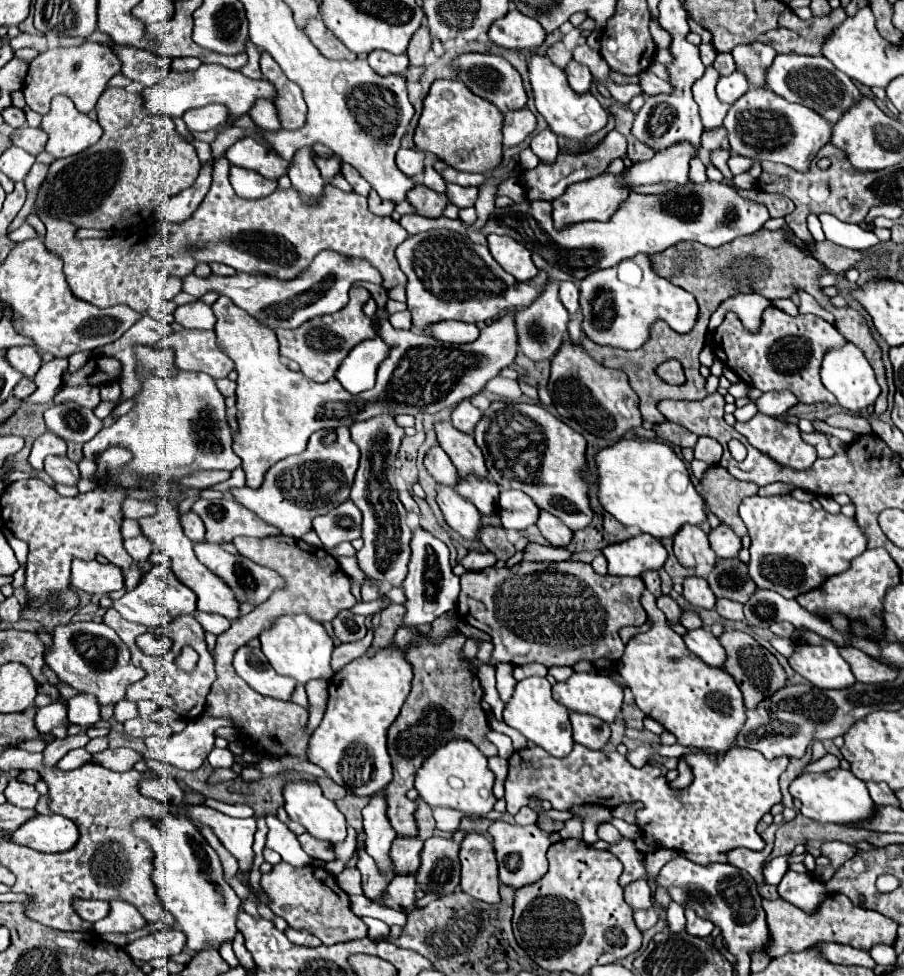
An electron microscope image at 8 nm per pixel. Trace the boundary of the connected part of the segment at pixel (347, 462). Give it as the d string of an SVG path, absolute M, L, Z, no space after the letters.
M348 427L322 429L310 437L304 453L286 457L270 467L260 489L230 489L230 495L254 511L260 519L278 527L282 535L300 539L304 533L312 531L312 519L316 515L326 515L350 499L350 487L354 483L358 459L360 451L352 441Z

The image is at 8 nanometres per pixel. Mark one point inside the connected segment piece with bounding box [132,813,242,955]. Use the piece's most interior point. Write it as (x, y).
(190, 880)

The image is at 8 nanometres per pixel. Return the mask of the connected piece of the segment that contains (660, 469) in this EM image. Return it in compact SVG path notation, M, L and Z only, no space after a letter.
M620 439L596 453L600 505L622 525L638 527L652 537L672 537L684 523L706 521L704 501L696 493L684 461L662 441Z

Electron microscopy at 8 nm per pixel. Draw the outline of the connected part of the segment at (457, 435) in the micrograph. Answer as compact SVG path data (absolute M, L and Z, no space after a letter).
M438 421L434 425L434 431L436 431L440 447L450 455L452 463L456 465L462 477L466 477L468 473L474 473L478 477L488 475L482 451L474 443L472 435L458 431L450 421Z

